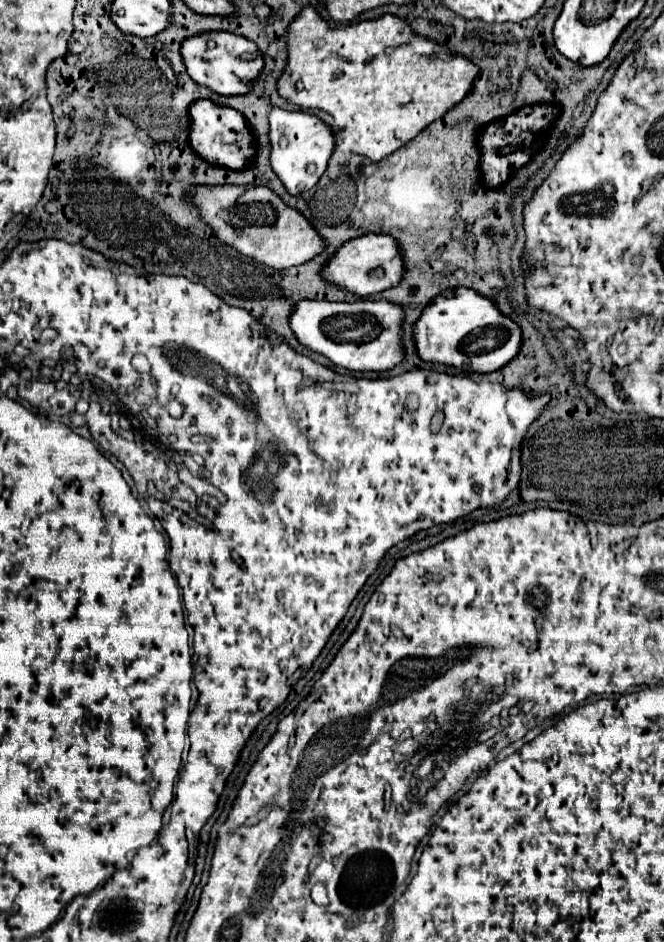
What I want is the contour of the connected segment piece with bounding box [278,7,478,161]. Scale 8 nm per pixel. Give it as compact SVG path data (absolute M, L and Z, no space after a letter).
M304 7L288 25L284 35L288 47L290 81L278 81L278 93L300 109L318 109L330 113L346 133L346 151L380 161L394 153L398 147L412 141L424 127L442 117L448 109L464 99L472 89L472 81L478 75L478 67L464 55L452 53L450 61L430 59L442 51L430 39L418 37L410 27L394 15L382 15L378 19L366 19L348 27L330 27L312 7Z

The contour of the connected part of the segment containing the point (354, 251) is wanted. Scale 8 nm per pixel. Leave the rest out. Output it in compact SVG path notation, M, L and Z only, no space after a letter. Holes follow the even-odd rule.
M366 233L362 237L346 241L340 249L332 253L332 257L320 269L320 277L326 283L346 289L360 297L368 297L368 295L386 291L390 287L396 287L402 279L402 273L404 273L404 263L396 241L390 235L376 235L376 233ZM374 267L382 267L384 277L368 277L368 271L372 271Z

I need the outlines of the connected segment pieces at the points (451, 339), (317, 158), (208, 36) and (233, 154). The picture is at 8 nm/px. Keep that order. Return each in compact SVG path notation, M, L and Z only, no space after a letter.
M462 287L438 295L414 323L412 337L422 361L458 367L466 373L492 373L520 351L520 327L504 317L490 299Z
M272 109L268 115L268 139L270 139L270 167L286 187L290 195L300 195L312 189L322 177L328 157L334 149L334 137L328 125L324 125L318 117L308 113L292 113L282 109Z
M206 31L200 35L192 35L190 39L184 39L184 45L180 45L180 53L182 53L184 65L186 65L192 81L196 81L198 85L204 85L220 95L246 93L248 91L246 81L254 79L264 65L262 53L250 39L232 35L226 31Z
M198 99L188 107L188 117L190 117L188 143L192 151L200 155L200 159L228 169L244 169L248 165L248 161L256 151L254 147L256 143L246 127L244 117L238 111L230 107L222 107L218 103L210 103L210 99Z

